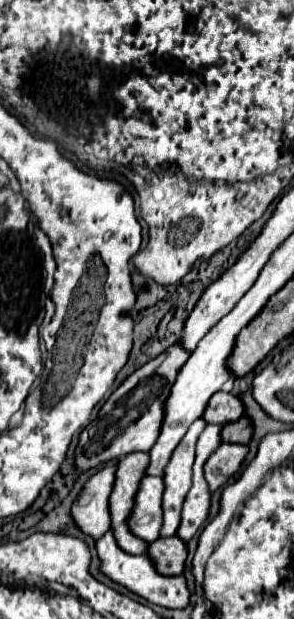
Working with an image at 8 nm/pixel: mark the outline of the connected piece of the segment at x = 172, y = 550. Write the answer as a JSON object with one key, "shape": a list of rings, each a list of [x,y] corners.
{"shape":[[[178,535],[160,537],[158,541],[150,543],[148,555],[156,563],[158,573],[162,575],[182,575],[184,573],[188,551],[186,551],[186,543]]]}

